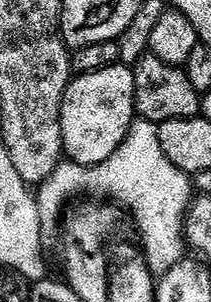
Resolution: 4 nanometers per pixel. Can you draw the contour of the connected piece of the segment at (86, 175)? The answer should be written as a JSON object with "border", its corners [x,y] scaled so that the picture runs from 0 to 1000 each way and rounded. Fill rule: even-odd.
{"border":[[[645,397],[592,447],[573,487],[555,487],[555,500],[536,500],[536,513],[517,513],[517,526],[474,546],[280,543],[251,579],[175,626],[209,788],[242,791],[275,758],[284,768],[289,722],[303,715],[299,666],[336,666],[389,639],[512,652],[512,669],[583,699],[621,692],[621,719],[678,781],[668,821],[720,907],[791,907],[839,868],[872,861],[877,735],[915,662],[915,599],[891,576],[820,553],[801,526],[782,526],[749,414],[716,401]]]}

